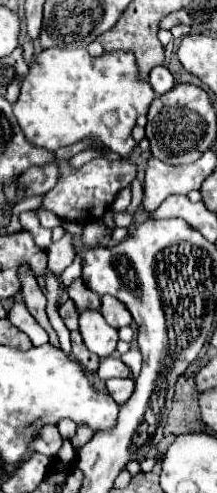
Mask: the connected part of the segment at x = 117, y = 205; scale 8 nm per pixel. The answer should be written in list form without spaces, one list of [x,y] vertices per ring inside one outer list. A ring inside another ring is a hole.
[[[130,187],[123,188],[117,194],[115,201],[111,205],[111,209],[115,212],[123,212],[131,202],[131,189]]]

